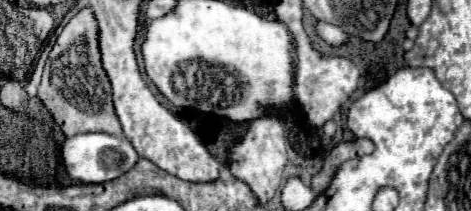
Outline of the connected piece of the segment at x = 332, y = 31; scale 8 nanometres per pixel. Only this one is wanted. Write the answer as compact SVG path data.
M316 21L316 35L330 45L342 45L348 39L348 35L342 29L338 29L336 25L330 25L326 21Z

